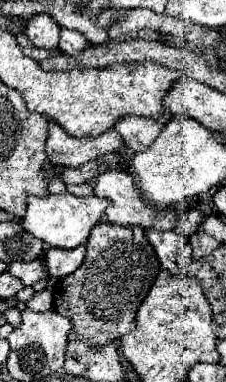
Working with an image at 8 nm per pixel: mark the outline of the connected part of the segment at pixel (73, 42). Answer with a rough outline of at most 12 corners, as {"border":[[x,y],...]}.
{"border":[[62,28],[60,52],[80,54],[88,40],[78,30]]}

